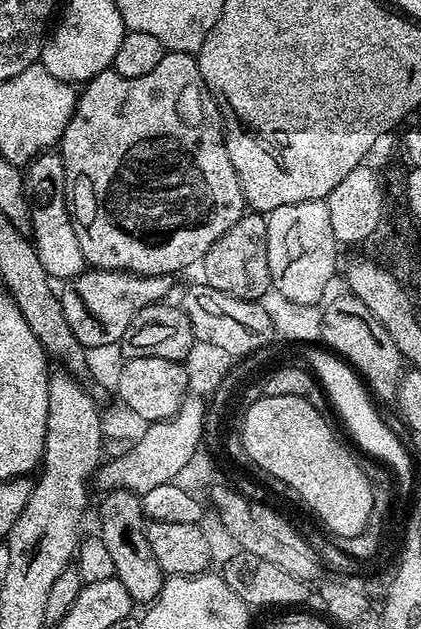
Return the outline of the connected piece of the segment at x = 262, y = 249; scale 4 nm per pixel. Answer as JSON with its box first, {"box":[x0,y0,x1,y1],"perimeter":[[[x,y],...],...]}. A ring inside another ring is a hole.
{"box":[199,211,273,302],"perimeter":[[[246,211],[215,243],[211,251],[199,263],[199,269],[205,272],[204,284],[223,291],[223,295],[235,295],[235,299],[260,302],[261,297],[271,293],[273,280],[267,263],[267,223],[260,213]]]}

